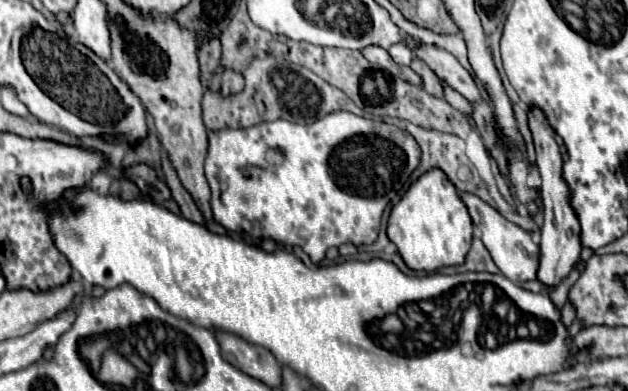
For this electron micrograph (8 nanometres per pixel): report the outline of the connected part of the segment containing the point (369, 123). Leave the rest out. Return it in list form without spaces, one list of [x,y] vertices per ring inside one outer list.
[[[343,110],[331,112],[325,118],[315,120],[311,124],[291,124],[289,120],[273,120],[273,122],[261,122],[247,130],[219,130],[219,132],[209,130],[207,136],[209,136],[209,148],[207,148],[207,158],[205,158],[205,176],[211,186],[213,220],[231,232],[247,232],[255,238],[267,238],[267,240],[275,240],[287,246],[301,246],[315,266],[325,258],[325,252],[333,246],[341,246],[347,242],[355,246],[373,244],[379,234],[379,224],[381,224],[385,206],[391,202],[391,198],[405,194],[405,180],[419,166],[419,144],[415,144],[415,138],[409,132],[403,132],[401,128],[393,124],[373,122],[373,120],[355,116],[351,112],[343,112]]]

